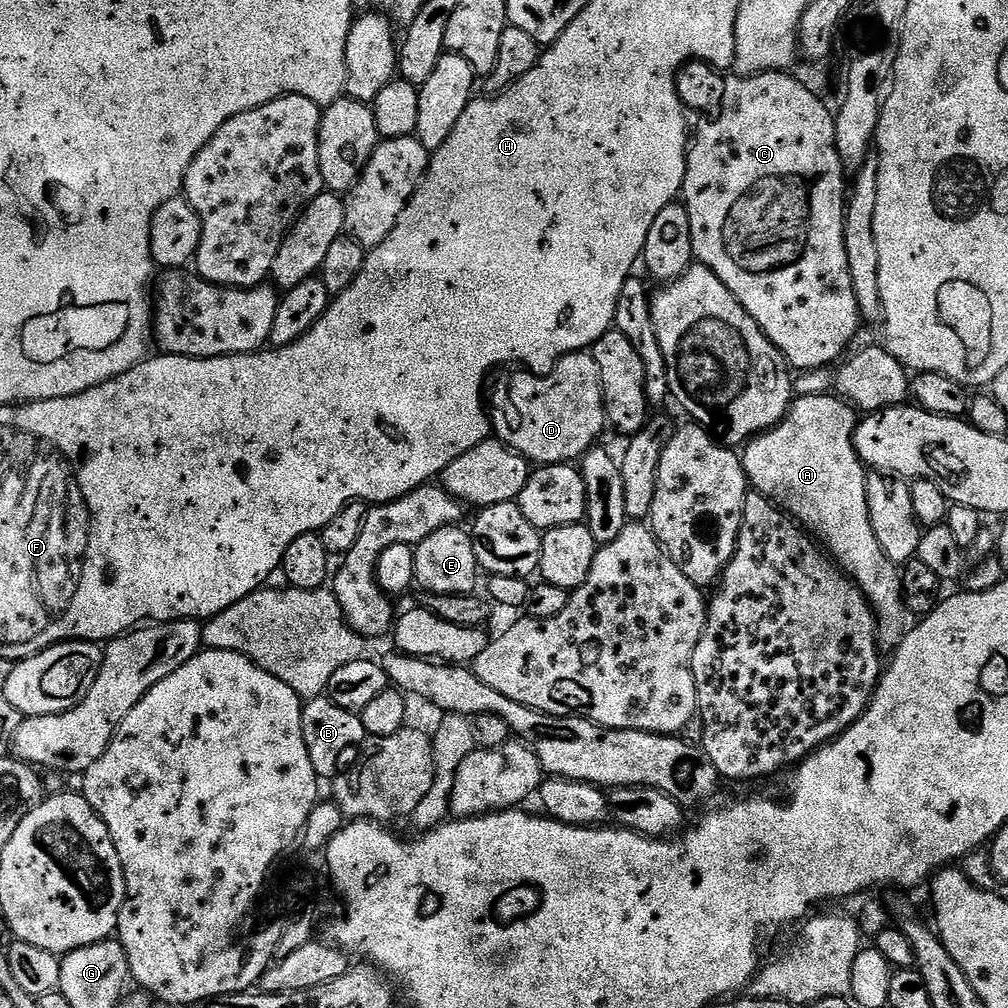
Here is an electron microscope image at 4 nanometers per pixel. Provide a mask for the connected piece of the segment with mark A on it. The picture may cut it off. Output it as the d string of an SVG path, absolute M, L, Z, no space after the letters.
M835 394L801 396L801 400L800 397L793 399L783 420L779 420L767 432L752 437L743 445L742 459L748 483L777 508L787 512L801 528L811 533L823 545L827 555L835 561L840 571L868 599L872 613L876 616L879 643L885 649L895 649L906 631L901 569L894 562L890 562L886 554L882 554L882 546L878 546L878 538L874 538L874 526L870 522L866 498L866 465L861 462L852 441L858 423L857 409Z

